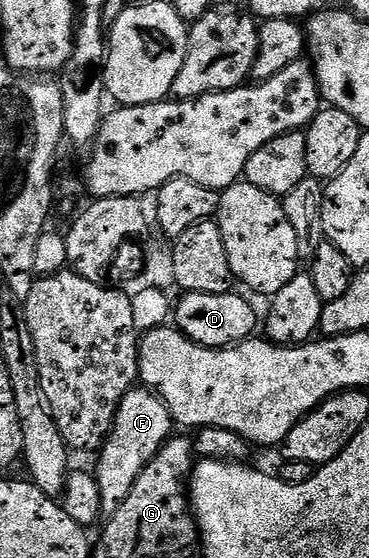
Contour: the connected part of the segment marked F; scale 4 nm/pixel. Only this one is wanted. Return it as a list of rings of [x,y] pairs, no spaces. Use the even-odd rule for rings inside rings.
[[[132,389],[125,393],[117,409],[110,436],[104,441],[101,454],[98,456],[99,464],[93,467],[95,480],[101,489],[104,516],[110,517],[117,513],[125,497],[129,497],[137,477],[146,469],[149,461],[153,461],[153,457],[163,448],[163,444],[172,438],[171,427],[173,428],[173,420],[169,409],[155,392]]]

